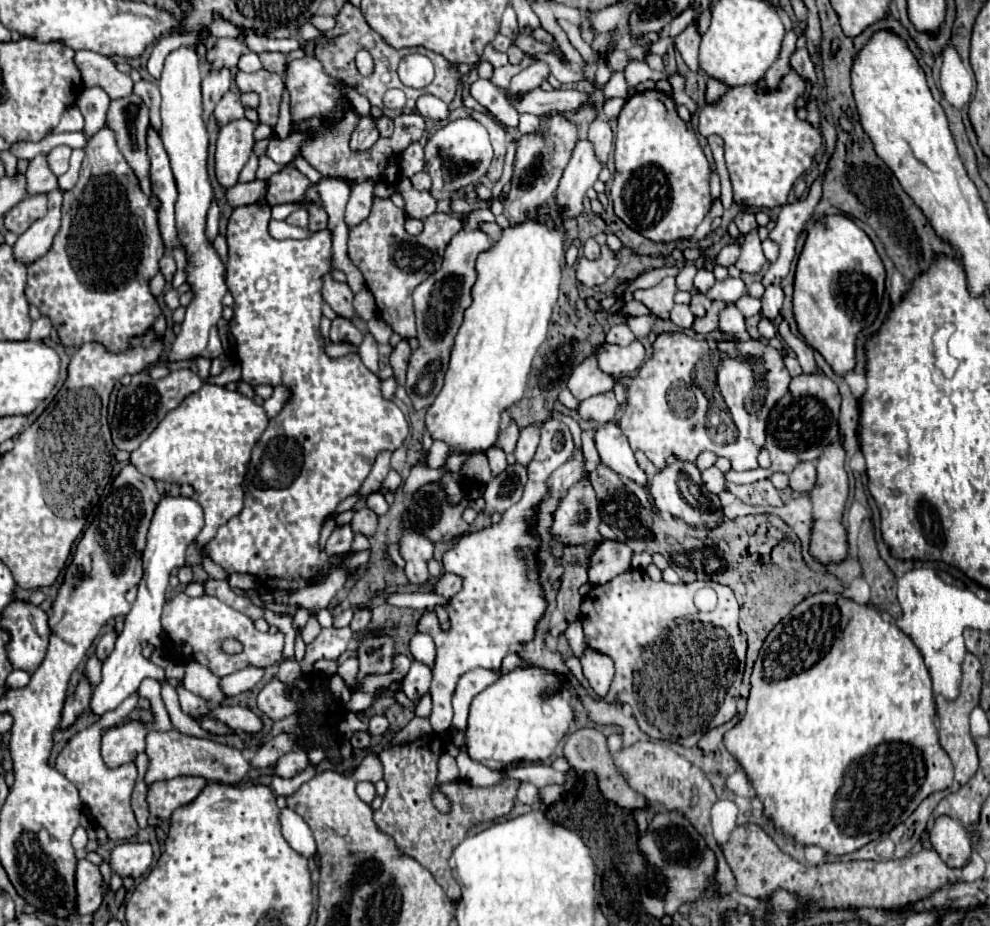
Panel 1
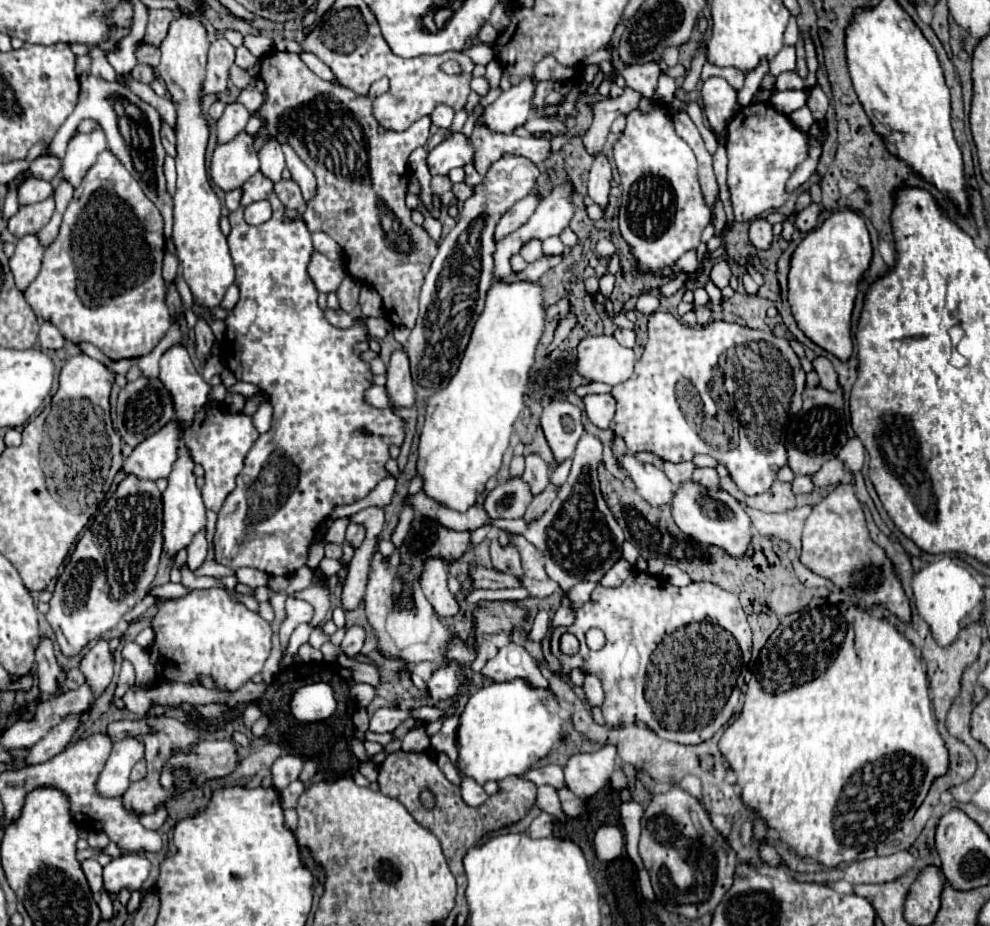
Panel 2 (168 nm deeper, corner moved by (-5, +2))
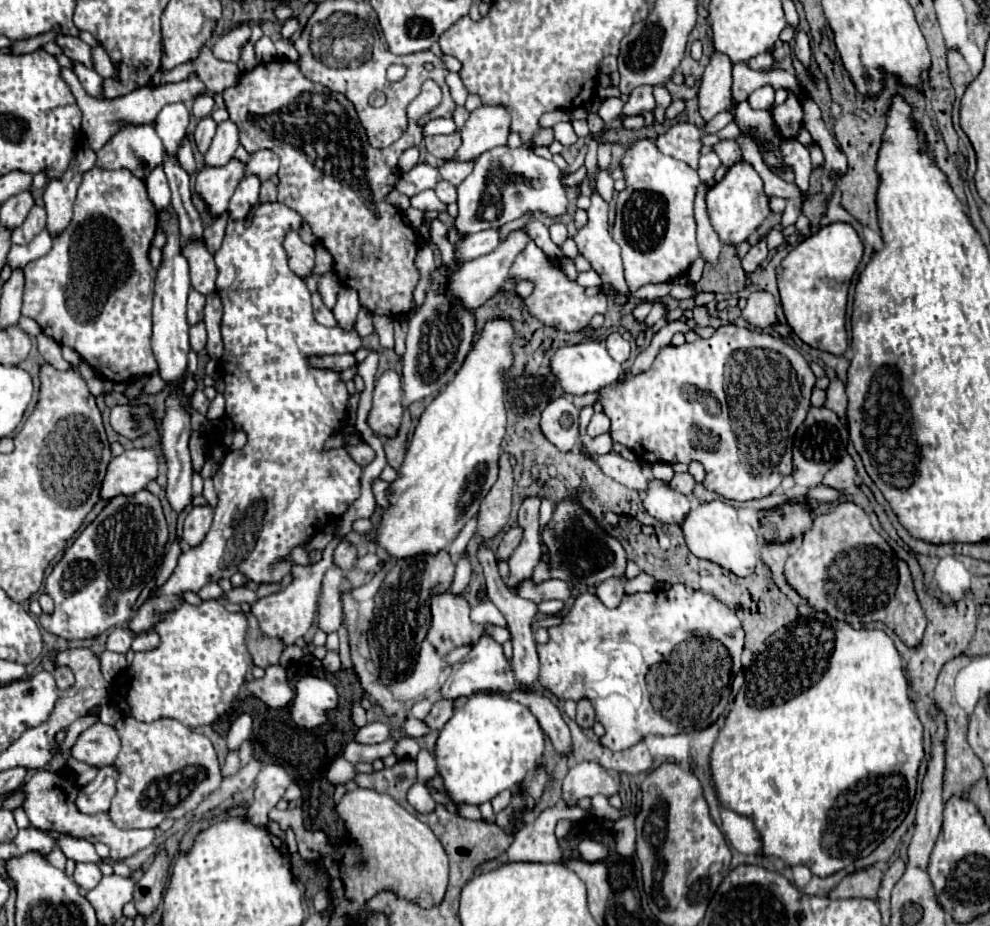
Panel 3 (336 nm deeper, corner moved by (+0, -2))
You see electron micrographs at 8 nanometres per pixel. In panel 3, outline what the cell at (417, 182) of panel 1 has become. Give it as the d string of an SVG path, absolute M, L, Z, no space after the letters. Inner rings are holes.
M438 181L438 185L436 185L436 195L438 195L438 199L440 201L444 201L446 205L448 203L454 203L456 201L456 187L452 185L452 183L448 183L448 181Z

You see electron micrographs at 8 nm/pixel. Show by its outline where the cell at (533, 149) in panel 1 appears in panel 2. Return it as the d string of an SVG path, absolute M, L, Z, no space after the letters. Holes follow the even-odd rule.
M529 193L525 199L517 201L497 223L495 229L495 239L505 239L509 233L517 231L521 225L525 225L529 221L529 217L535 213L535 209L539 207L539 197L535 193Z

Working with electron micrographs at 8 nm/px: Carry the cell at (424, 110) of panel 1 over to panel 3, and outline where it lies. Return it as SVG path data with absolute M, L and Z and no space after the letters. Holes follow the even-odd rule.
M432 119L424 125L424 135L448 135L454 131L456 125L452 119Z

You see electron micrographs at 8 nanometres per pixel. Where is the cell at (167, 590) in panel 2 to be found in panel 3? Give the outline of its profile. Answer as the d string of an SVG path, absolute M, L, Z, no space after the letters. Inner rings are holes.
M208 583L204 589L200 589L200 593L198 593L204 601L208 601L208 599L222 599L224 597L224 589L218 585L218 583Z

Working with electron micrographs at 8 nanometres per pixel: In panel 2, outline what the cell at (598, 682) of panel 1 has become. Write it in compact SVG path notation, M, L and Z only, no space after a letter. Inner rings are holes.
M587 673L587 675L585 675L583 689L585 689L585 695L587 695L587 701L589 701L589 705L603 705L605 691L603 691L601 679L599 679L597 675L593 675L593 673Z

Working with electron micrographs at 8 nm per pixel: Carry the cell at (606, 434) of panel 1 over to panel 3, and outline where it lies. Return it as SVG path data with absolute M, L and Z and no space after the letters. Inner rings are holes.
M652 479L648 483L646 493L642 493L642 501L646 511L662 523L680 525L690 513L690 501L682 493L676 493L668 487L668 483Z

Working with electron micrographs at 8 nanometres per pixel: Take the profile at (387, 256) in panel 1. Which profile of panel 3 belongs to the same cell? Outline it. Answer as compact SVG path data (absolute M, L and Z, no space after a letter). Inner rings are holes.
M270 61L270 63L258 65L256 69L248 71L248 73L240 73L236 85L232 85L232 87L228 87L228 89L222 91L222 99L224 99L224 107L226 107L228 113L230 113L230 121L234 121L236 127L238 127L238 131L240 131L240 145L242 145L248 153L254 153L256 149L272 149L272 151L280 157L278 203L282 203L282 205L294 209L296 213L302 215L302 219L308 221L308 225L312 227L314 235L316 235L316 237L324 243L324 247L330 251L330 255L332 255L332 259L334 259L334 273L338 275L340 283L342 283L344 287L356 289L358 295L360 295L360 305L362 305L364 309L368 309L370 313L396 317L396 315L402 315L402 313L406 313L408 309L412 309L412 305L414 305L414 303L412 303L412 291L414 291L414 287L416 287L416 283L418 283L418 271L416 271L416 267L414 267L414 257L416 257L416 251L418 251L418 239L416 239L416 235L414 235L414 229L408 227L408 225L402 221L402 215L398 213L398 209L396 209L394 205L390 205L390 203L384 201L384 195L386 195L388 191L392 191L394 185L396 185L396 181L398 181L398 157L402 155L402 151L408 149L408 147L420 145L420 141L422 141L422 137L424 137L424 135L422 135L422 127L416 125L416 123L410 123L408 129L406 129L406 133L404 133L398 141L394 141L390 147L386 147L386 149L372 149L372 147L368 145L368 137L366 137L364 127L362 127L362 123L360 123L358 115L356 115L354 105L352 105L344 95L334 93L334 91L328 91L328 89L326 89L324 85L320 85L320 83L308 81L308 79L300 73L300 69L298 69L294 63L290 63L290 61Z

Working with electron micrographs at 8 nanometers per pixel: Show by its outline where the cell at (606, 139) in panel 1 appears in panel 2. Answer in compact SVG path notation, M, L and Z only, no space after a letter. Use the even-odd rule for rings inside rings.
M595 153L593 165L589 171L589 197L599 203L603 209L609 199L609 181L611 181L611 165L603 153Z

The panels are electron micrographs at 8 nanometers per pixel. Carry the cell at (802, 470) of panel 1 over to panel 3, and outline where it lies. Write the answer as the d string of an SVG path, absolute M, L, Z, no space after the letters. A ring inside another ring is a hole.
M846 455L824 475L822 483L834 489L840 489L840 491L848 491L856 485L854 479L856 479L856 465L854 465L854 459Z

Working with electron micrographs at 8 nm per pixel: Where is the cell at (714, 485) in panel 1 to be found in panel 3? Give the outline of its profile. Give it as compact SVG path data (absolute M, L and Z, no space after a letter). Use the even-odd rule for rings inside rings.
M678 473L678 475L674 475L672 479L670 479L670 483L668 483L672 489L676 489L676 491L680 491L680 493L684 493L686 497L690 497L690 501L694 503L694 497L692 497L692 489L694 489L694 479L692 479L692 475L690 473Z

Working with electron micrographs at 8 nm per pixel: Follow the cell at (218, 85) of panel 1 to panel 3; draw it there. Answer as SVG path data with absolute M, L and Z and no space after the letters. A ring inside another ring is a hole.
M204 117L204 119L198 123L198 127L196 127L196 131L194 131L194 141L196 141L196 147L198 147L198 151L200 151L202 155L208 151L210 141L212 141L212 137L214 137L214 131L216 131L216 123L212 121L212 117Z

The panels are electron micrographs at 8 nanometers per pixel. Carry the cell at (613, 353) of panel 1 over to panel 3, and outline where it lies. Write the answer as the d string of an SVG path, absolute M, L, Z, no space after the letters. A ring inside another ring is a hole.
M582 341L578 345L558 349L550 359L550 369L566 395L584 395L588 391L598 391L612 385L622 375L622 365L608 355L602 341Z

